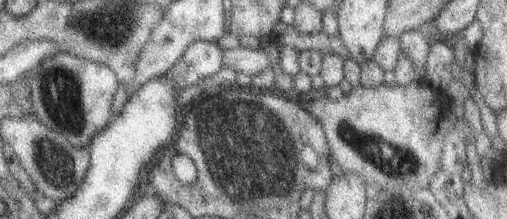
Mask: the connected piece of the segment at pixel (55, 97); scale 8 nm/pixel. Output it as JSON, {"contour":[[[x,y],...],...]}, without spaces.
{"contour":[[[59,52],[45,59],[28,75],[32,117],[62,135],[75,148],[84,148],[109,122],[118,81],[108,66]]]}

